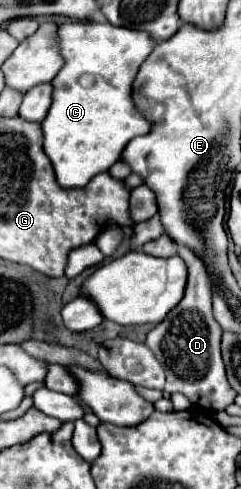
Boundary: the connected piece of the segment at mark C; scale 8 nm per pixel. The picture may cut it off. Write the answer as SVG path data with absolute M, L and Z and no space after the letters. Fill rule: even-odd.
M70 21L60 25L60 53L64 57L64 67L54 77L54 101L52 107L42 121L44 129L44 151L50 157L56 179L62 187L84 187L94 175L108 171L120 157L126 145L138 137L146 135L150 131L150 121L136 111L132 101L132 83L134 77L144 63L144 59L154 49L154 39L146 31L126 29L126 27L114 27L112 23L94 23L94 21ZM94 79L92 87L84 87Z

